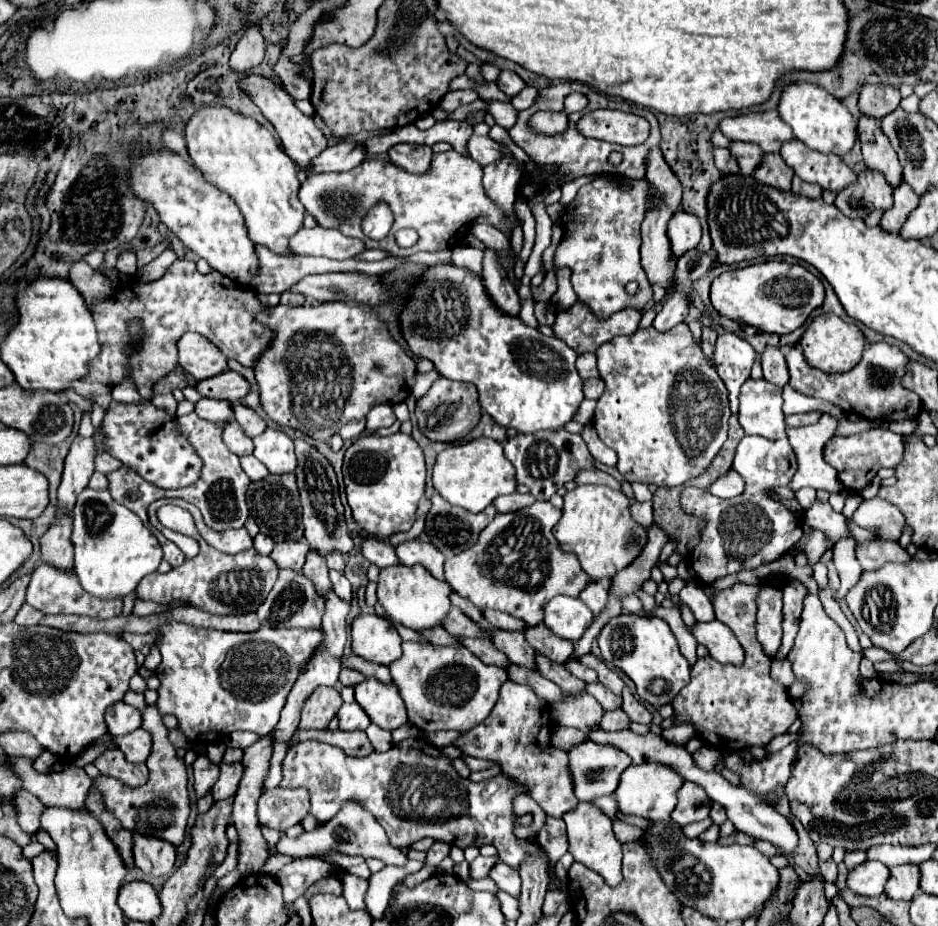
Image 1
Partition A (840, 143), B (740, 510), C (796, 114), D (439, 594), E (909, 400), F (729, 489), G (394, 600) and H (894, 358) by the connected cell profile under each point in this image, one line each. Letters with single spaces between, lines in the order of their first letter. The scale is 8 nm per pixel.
A C
B
D G
E H
F

